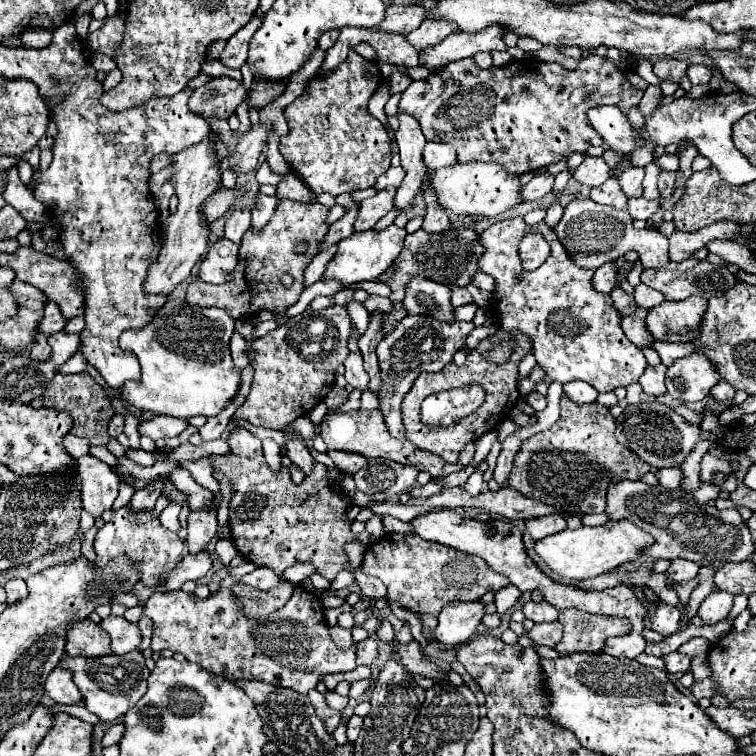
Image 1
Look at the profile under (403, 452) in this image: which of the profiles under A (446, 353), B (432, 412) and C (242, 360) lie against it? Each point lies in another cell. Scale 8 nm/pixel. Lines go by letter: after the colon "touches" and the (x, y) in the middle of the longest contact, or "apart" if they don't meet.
A: touches (388, 428)
B: apart
C: apart

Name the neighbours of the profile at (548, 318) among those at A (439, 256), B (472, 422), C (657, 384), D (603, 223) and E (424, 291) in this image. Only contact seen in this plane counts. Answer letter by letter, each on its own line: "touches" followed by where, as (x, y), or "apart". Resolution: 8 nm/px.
A: touches (480, 254)
B: touches (519, 332)
C: touches (642, 373)
D: touches (567, 252)
E: apart

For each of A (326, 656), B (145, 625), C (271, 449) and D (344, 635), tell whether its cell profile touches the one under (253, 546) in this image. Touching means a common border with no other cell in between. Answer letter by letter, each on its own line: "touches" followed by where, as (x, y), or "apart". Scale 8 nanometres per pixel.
A: touches (271, 569)
B: apart
C: touches (267, 462)
D: apart

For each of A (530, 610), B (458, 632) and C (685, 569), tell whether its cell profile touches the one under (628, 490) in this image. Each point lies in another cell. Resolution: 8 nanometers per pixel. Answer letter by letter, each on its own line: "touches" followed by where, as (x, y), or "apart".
A: apart
B: apart
C: touches (687, 559)

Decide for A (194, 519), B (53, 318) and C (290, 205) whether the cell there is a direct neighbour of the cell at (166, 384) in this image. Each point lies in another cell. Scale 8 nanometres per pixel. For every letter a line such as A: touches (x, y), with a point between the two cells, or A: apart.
A: apart
B: apart
C: touches (212, 307)

